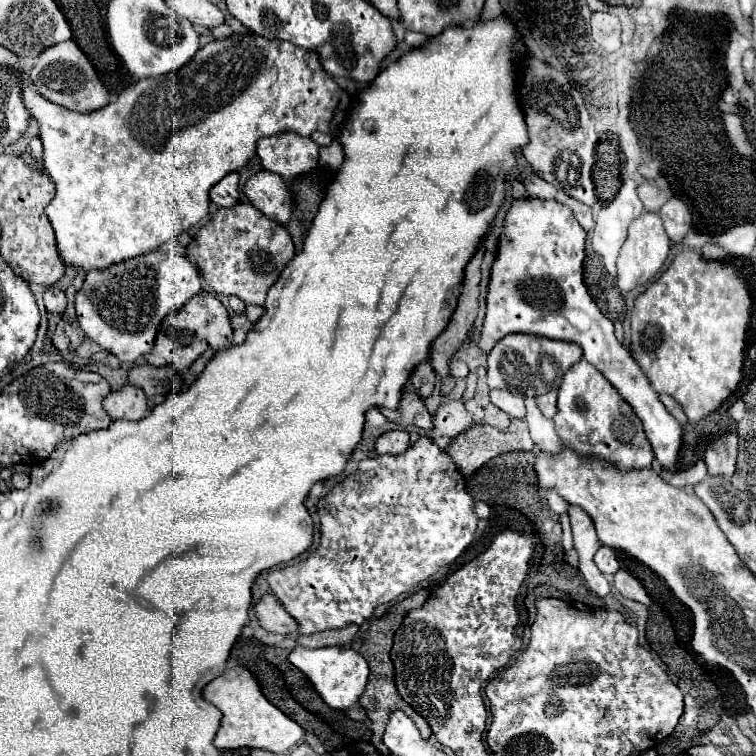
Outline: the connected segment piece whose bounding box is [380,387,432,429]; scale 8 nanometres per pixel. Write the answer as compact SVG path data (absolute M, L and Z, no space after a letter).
M410 387L404 391L398 409L394 409L394 411L392 409L380 409L380 413L392 423L416 425L420 429L432 429L432 415L428 413L422 397Z

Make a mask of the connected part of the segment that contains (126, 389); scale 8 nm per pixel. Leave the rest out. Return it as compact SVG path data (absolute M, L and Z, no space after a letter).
M126 383L118 391L110 391L104 399L104 411L110 415L112 421L116 419L130 419L138 421L146 415L146 395L140 387Z

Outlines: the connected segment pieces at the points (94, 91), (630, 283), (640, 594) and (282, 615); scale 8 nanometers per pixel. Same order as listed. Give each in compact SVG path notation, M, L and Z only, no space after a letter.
M74 39L62 41L58 45L52 45L46 51L42 51L30 69L30 81L42 97L46 97L48 101L52 101L56 105L68 107L70 111L90 113L90 111L102 109L102 105L110 103L110 93L106 91L106 87L98 79L92 63L80 51L80 47L76 45Z
M642 213L640 217L636 217L628 229L628 239L620 249L620 257L618 257L618 287L622 289L622 293L636 289L636 285L650 283L662 271L668 251L670 251L670 241L668 235L664 233L660 215Z
M622 569L614 573L614 585L616 585L616 589L618 589L624 597L628 597L628 599L640 601L640 603L644 603L644 605L650 605L650 603L652 603L652 599L648 597L648 593L646 593L646 589L640 585L640 581L634 579L630 573L626 573L626 571L622 571Z
M264 595L256 603L254 613L256 613L260 625L266 631L282 633L282 635L292 635L292 633L298 631L296 621L292 619L292 615L288 615L288 611L284 609L284 605L280 605L280 601L274 595Z

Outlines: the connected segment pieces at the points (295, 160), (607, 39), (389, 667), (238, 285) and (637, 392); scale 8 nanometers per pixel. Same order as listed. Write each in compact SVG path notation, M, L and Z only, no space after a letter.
M296 133L272 135L256 145L260 167L284 179L294 179L318 167L318 145Z
M594 13L592 15L592 39L606 51L616 51L622 41L620 19L612 13Z
M420 589L418 593L406 597L404 601L394 603L382 617L378 617L378 619L374 619L372 623L368 623L368 627L364 627L364 629L358 633L358 637L352 641L352 647L354 647L354 649L368 661L368 665L370 665L370 679L368 679L368 685L366 685L364 693L360 695L360 705L366 709L368 717L370 717L370 721L372 721L372 745L374 745L382 755L388 755L388 749L382 747L382 731L384 731L384 727L386 727L386 723L388 723L388 715L390 715L392 711L396 711L396 709L402 709L402 711L416 723L416 727L420 729L420 733L422 733L424 739L428 739L428 737L432 735L432 729L430 729L430 725L424 721L424 717L420 717L420 715L398 695L396 685L394 685L394 665L392 665L392 659L390 659L392 639L394 639L394 633L396 633L396 629L400 627L404 615L406 615L410 609L420 607L426 599L428 599L428 591L426 591L426 589Z
M250 203L218 209L212 221L198 231L186 251L202 271L204 285L222 295L236 295L246 305L264 305L268 289L278 281L286 263L294 257L294 243L284 225L264 217Z
M530 197L512 201L500 235L498 255L490 271L488 311L478 347L482 353L490 355L494 345L510 333L532 333L548 339L578 343L584 351L584 359L614 385L614 389L642 419L646 437L652 443L660 465L664 469L678 471L682 427L666 411L630 351L618 343L612 321L604 317L592 301L582 281L582 261L586 257L584 243L586 231L576 221L570 207L560 205L558 201Z

